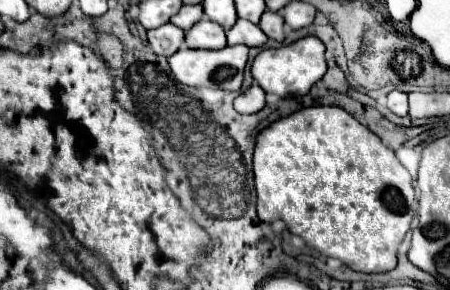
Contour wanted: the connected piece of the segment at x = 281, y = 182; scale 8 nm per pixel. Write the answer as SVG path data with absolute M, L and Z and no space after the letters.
M337 106L301 108L263 130L253 154L257 216L263 222L283 220L291 234L305 240L323 256L341 260L355 272L393 270L397 248L415 216L415 190L409 170L371 130Z

